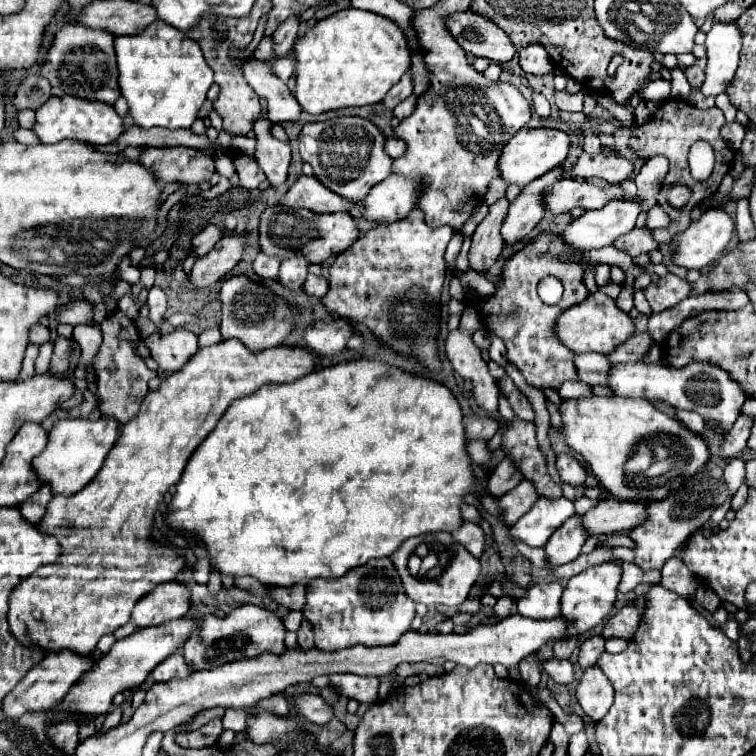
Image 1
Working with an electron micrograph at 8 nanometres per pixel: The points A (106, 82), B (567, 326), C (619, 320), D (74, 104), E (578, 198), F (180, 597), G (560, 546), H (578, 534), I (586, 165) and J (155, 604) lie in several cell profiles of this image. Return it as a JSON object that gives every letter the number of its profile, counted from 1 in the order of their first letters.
{"A":1,"B":2,"C":2,"D":3,"E":4,"F":5,"G":6,"H":6,"I":7,"J":5}

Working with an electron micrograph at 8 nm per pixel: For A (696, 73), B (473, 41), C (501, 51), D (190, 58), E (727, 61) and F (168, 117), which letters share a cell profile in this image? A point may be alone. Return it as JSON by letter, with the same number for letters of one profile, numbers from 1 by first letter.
{"A":1,"B":2,"C":2,"D":3,"E":4,"F":3}

